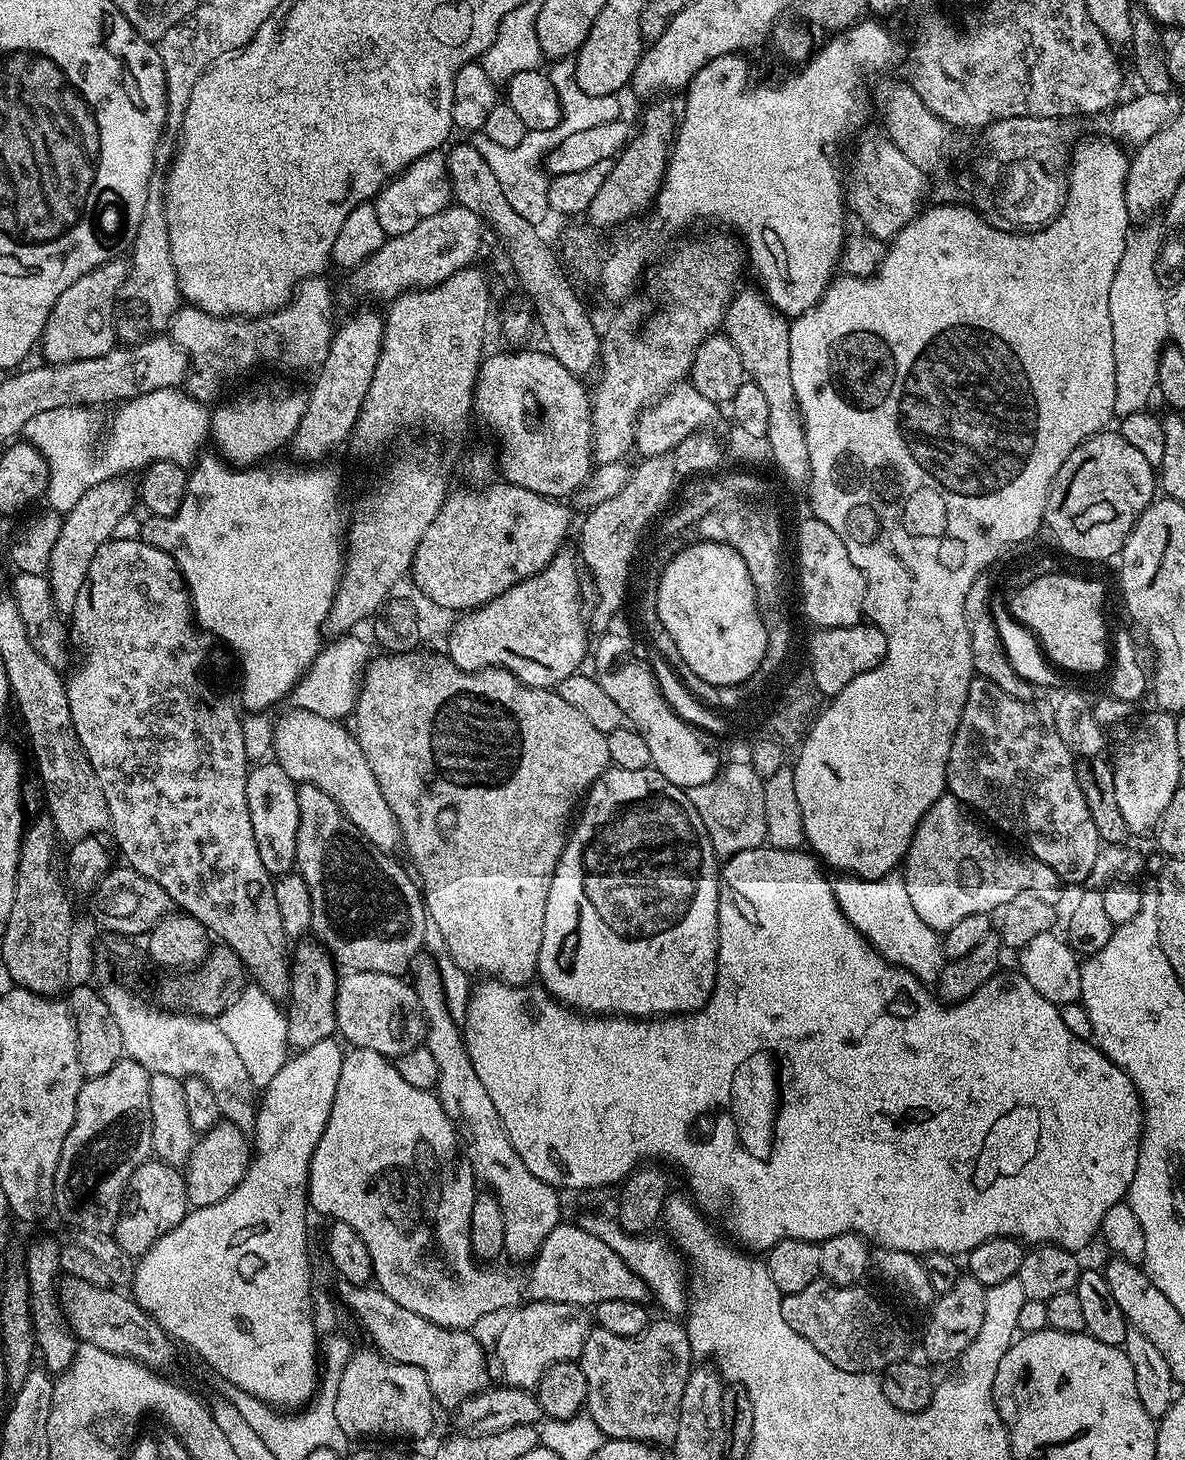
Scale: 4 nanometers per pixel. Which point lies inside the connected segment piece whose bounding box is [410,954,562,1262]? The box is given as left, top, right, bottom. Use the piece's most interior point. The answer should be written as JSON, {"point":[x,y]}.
{"point":[530,1206]}

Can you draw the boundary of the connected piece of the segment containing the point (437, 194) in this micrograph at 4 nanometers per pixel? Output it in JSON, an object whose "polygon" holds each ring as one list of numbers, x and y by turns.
{"polygon":[[443,151,427,152,422,154,400,175,395,176,384,185,384,189,377,194,374,201,378,223,381,224,385,237,401,236,422,218,430,218,430,214,438,214,441,210,449,207,452,200,452,183,448,177,448,157]]}

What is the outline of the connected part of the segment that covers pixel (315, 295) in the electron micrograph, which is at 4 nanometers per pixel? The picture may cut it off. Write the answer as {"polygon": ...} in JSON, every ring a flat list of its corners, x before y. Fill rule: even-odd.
{"polygon":[[311,276,303,280,292,293,292,299,283,304,277,312,268,312,264,316,241,318,239,316,221,316,219,318,206,314,200,308,180,306,170,317,172,332,170,339,178,348,183,348,188,355,188,374,186,391,189,396,201,402,219,401,220,391,231,380,252,372,255,368,277,368,280,372,308,372,319,369,320,363,332,345,332,292,320,276]]}

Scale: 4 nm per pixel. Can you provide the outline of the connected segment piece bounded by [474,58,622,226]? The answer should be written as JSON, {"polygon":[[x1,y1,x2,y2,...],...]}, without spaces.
{"polygon":[[571,59,557,60,551,67,550,76,555,83,556,93,560,95,561,114,558,126,541,132,529,131,522,138,522,142,518,142,518,146,513,148,498,146,496,142,490,142,490,138,486,138,482,134,477,135,474,140,478,154,482,154,482,158,486,160,486,166,490,166,490,170,494,170,494,178,498,178,510,206,514,206,514,210,518,210,518,214,522,214,522,218,526,218,526,222,537,226,543,225,543,220,550,216,548,207,550,176,542,167,546,157,560,142,570,138,570,134,590,130,593,126,602,126,602,122,614,122,621,119,622,116,619,99,616,96,586,94,586,90,582,90,578,86,576,66]]}

